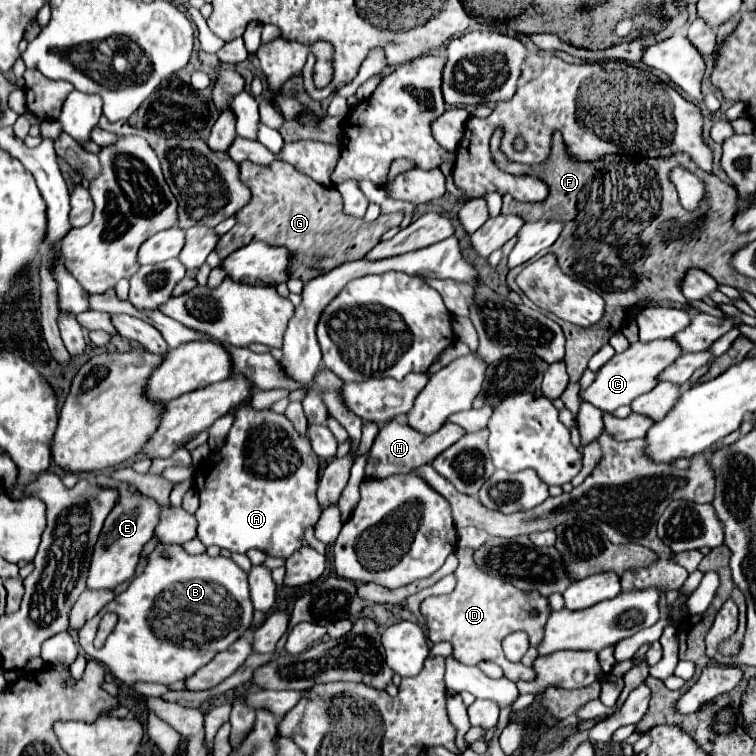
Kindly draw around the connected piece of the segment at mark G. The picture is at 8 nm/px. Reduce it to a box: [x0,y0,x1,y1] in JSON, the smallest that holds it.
[215,161,405,275]

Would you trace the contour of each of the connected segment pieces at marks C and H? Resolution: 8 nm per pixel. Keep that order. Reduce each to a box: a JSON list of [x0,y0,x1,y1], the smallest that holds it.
[[581,339,683,413],[365,419,465,479]]

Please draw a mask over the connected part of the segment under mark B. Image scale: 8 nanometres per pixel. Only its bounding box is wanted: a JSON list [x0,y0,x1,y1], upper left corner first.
[79,543,253,687]

